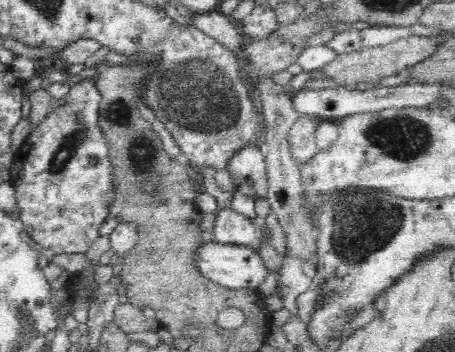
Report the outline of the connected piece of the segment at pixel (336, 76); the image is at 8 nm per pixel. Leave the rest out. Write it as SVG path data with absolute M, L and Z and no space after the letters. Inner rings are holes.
M408 35L385 45L361 48L351 53L340 53L322 69L326 80L333 80L341 85L357 84L363 87L365 83L376 83L383 78L398 75L403 69L415 67L417 63L435 55L438 45L432 36Z

